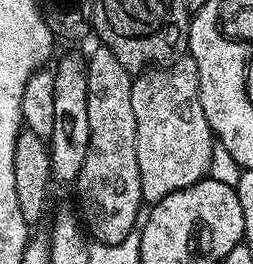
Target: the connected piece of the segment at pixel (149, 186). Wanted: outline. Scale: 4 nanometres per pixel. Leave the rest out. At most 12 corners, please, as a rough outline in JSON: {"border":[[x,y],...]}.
{"border":[[186,54],[131,86],[141,199],[206,179],[215,137]]}

